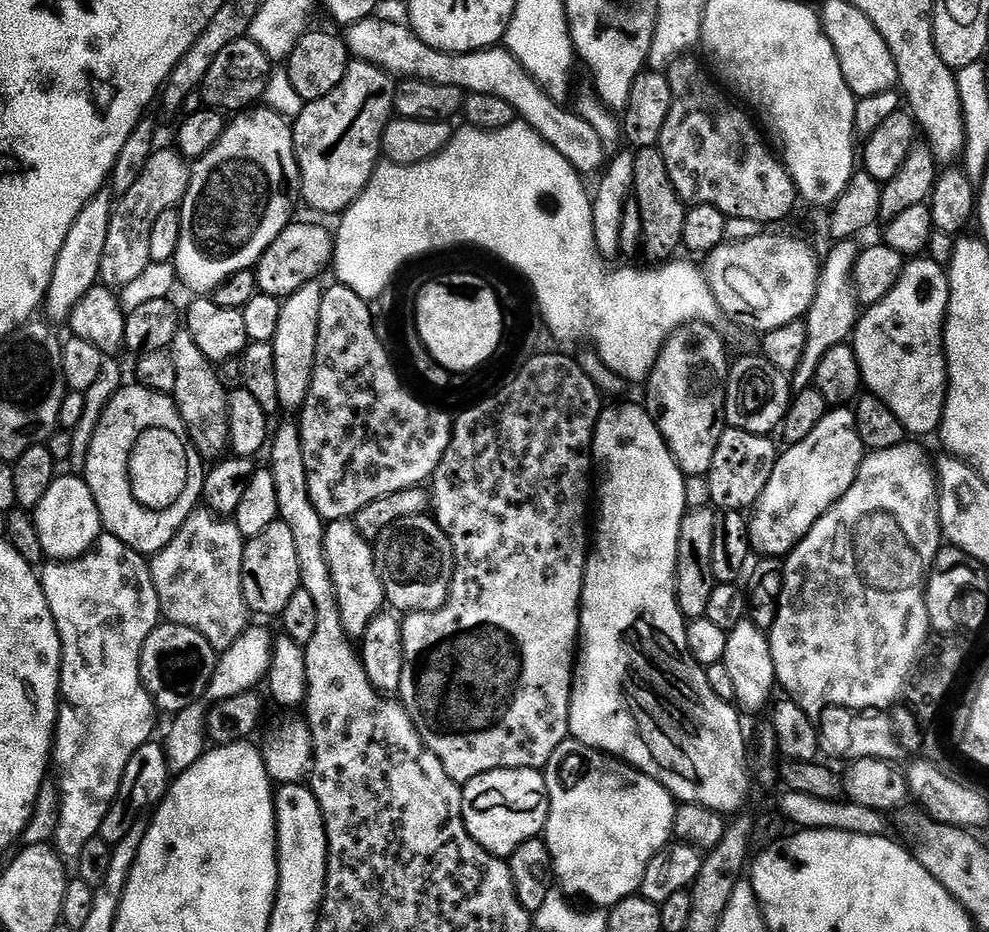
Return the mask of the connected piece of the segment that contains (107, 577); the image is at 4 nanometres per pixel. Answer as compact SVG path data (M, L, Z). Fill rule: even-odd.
M104 534L93 544L90 551L78 557L77 560L48 562L45 565L44 569L42 567L39 569L38 575L42 590L46 594L48 609L54 618L56 629L60 635L60 654L62 657L60 661L60 711L56 717L56 735L52 746L51 759L55 771L56 768L60 771L59 795L61 798L68 796L68 788L72 788L72 776L76 776L76 772L80 772L80 768L88 768L88 772L92 772L92 768L104 768L104 772L112 772L112 768L116 768L116 784L122 786L122 774L126 774L126 762L130 762L132 755L142 745L153 739L152 731L156 728L156 716L158 717L156 703L152 700L152 695L144 689L144 682L140 678L142 646L146 642L146 638L150 638L150 634L162 620L158 594L154 590L151 563L143 555L133 554L132 548L126 546L118 538ZM108 704L116 704L116 740L104 740L104 736L100 736L100 732L96 732L96 720L104 720L104 708L108 708Z

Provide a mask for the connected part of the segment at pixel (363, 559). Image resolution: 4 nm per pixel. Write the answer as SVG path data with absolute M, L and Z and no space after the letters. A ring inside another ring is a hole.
M351 519L334 520L324 529L324 553L330 566L330 578L334 582L344 631L352 638L363 637L370 622L386 604L373 545L369 537L359 532Z

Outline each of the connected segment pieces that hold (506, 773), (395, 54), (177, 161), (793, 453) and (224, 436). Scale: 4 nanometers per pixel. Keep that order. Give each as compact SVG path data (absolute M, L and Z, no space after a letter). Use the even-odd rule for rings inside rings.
M503 768L478 774L462 788L464 829L492 855L511 856L522 842L537 839L548 824L548 787L538 768Z
M376 19L347 25L346 43L353 57L377 64L393 78L428 80L432 84L454 86L465 94L478 92L502 98L502 102L510 102L517 117L530 125L547 144L554 146L554 150L558 150L558 154L562 154L576 172L587 174L591 168L599 169L605 163L606 146L600 135L575 111L567 112L562 105L555 104L553 97L541 88L539 80L520 65L507 47L481 48L478 52L440 52L422 42L407 23L395 24L392 20Z
M160 150L153 151L152 157L146 162L146 166L142 170L142 174L138 178L138 182L134 182L134 186L130 186L130 190L126 190L126 194L119 197L115 201L112 209L112 217L110 218L110 226L114 226L116 230L116 238L120 238L118 234L122 234L122 252L116 248L116 272L112 272L110 276L110 283L107 287L113 290L121 290L126 287L128 283L133 282L149 264L152 263L150 258L150 242L146 242L146 230L150 230L150 226L154 226L154 222L162 214L162 210L170 210L184 203L184 195L188 189L188 183L192 177L192 170L189 161L181 156L179 151L171 150L172 152L160 152Z
M836 406L825 414L822 422L802 438L802 442L789 444L776 457L776 465L770 474L770 482L766 482L766 490L762 490L760 499L754 505L754 511L750 516L748 525L748 538L753 553L761 557L774 556L777 558L787 557L802 542L802 538L850 490L850 486L856 481L860 472L860 464L864 460L866 449L862 438L858 438L856 429L856 413L851 407Z
M180 330L173 338L170 347L172 357L174 358L174 366L178 370L178 382L174 382L174 390L171 395L176 402L176 408L180 412L180 417L184 423L184 432L189 440L192 441L198 451L200 458L205 462L219 462L229 455L230 445L228 442L228 398L229 389L224 389L224 384L220 381L220 376L216 373L217 365L206 358L206 354L202 354L202 350L198 350L198 344L194 342L194 338L187 330Z

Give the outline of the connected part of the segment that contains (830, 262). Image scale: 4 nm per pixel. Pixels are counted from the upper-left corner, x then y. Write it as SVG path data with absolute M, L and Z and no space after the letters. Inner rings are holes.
M855 239L837 240L831 245L828 257L823 257L820 281L806 317L806 350L794 373L794 384L797 389L809 387L815 381L812 379L817 379L820 361L825 359L833 348L841 347L856 331L856 322L862 315L861 305L856 299L856 290L852 287L852 270L861 250L861 245L856 243Z

